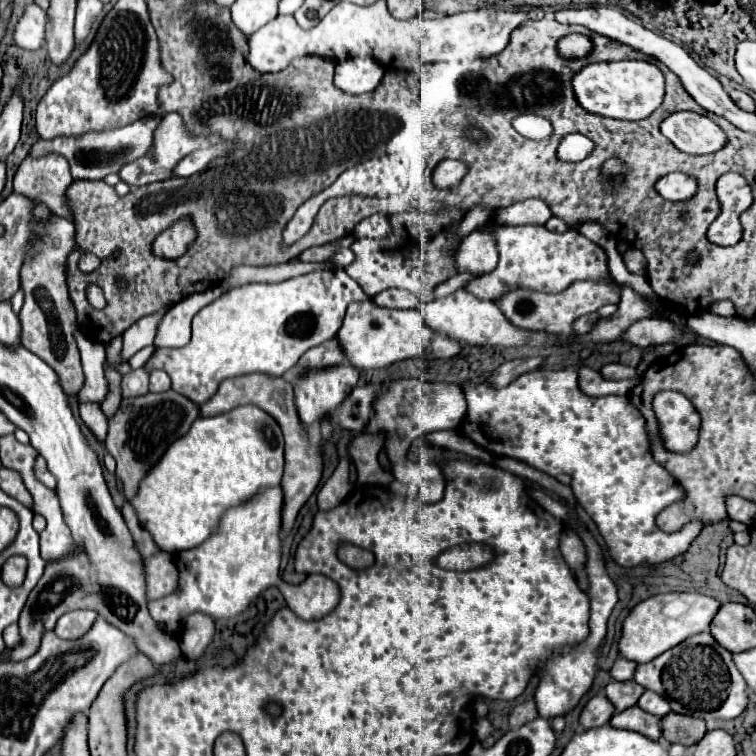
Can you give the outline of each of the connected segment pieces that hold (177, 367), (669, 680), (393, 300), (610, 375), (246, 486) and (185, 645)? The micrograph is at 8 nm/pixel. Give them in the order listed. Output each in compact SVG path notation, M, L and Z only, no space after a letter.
M323 270L297 276L279 284L247 284L233 290L227 290L217 300L201 308L193 318L193 336L191 342L183 348L157 348L153 358L145 364L151 370L165 370L173 382L173 390L187 396L195 404L207 402L227 378L237 378L245 374L267 374L283 376L295 362L313 346L319 346L335 338L345 310L351 302L363 302L369 296L361 286L349 278L345 270Z
M709 632L695 634L655 660L639 664L633 680L645 690L667 698L673 712L699 716L703 720L733 720L747 706L747 684L743 676L737 672L731 654L721 648Z
M395 288L377 294L373 301L381 308L397 308L397 310L412 309L417 305L417 299L413 295L411 296L407 292Z
M607 364L601 368L601 376L605 380L623 380L623 378L633 378L635 368L623 366L623 364Z
M239 406L231 412L225 412L221 416L211 418L197 418L191 426L191 430L179 438L175 444L167 448L167 454L163 454L163 460L147 474L147 478L141 482L139 494L131 500L131 504L137 510L137 516L157 542L161 550L165 550L159 556L145 558L147 566L147 596L149 600L162 598L173 593L177 589L174 581L175 573L178 572L171 554L167 552L183 552L199 546L207 538L215 536L219 522L223 514L229 508L243 506L251 498L255 498L265 488L277 488L281 486L285 470L285 444L279 424L257 406Z
M205 614L189 616L187 626L179 636L179 644L185 658L191 662L197 662L207 652L209 644L213 642L213 636L215 636L215 624L209 616Z

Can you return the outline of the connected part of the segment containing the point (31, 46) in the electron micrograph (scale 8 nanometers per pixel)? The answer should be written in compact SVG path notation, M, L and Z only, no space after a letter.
M37 4L27 6L25 14L17 22L15 28L15 42L25 50L39 50L45 40L45 26L47 26L47 12L41 10Z

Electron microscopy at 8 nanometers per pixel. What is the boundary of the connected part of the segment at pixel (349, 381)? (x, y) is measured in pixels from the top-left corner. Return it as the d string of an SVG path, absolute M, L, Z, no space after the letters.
M335 366L327 370L317 370L311 374L303 374L295 380L295 408L301 418L301 424L309 428L311 424L321 424L325 418L333 416L339 404L357 388L359 382L359 370L353 366Z

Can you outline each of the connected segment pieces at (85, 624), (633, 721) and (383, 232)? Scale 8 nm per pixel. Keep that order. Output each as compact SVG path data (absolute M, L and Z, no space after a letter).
M73 610L63 614L57 620L55 626L55 634L63 640L75 640L75 638L83 638L83 634L87 634L87 630L91 630L91 626L95 624L99 614L95 614L95 610Z
M631 706L623 712L613 714L613 718L609 720L609 724L613 728L627 728L633 732L639 732L651 740L659 740L661 736L661 726L659 726L659 718L653 714L643 712L639 706Z
M375 214L364 219L356 225L353 236L355 238L385 238L387 234L391 234L391 224L389 224L389 216L385 214Z

